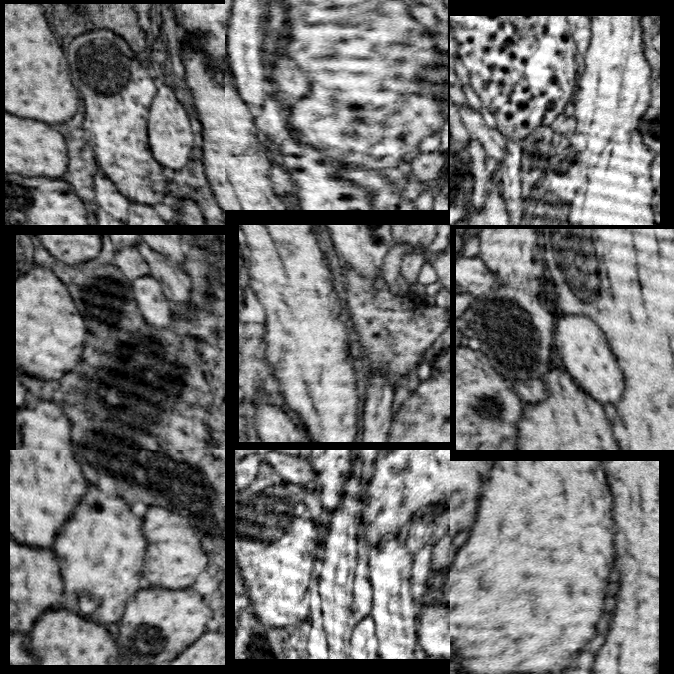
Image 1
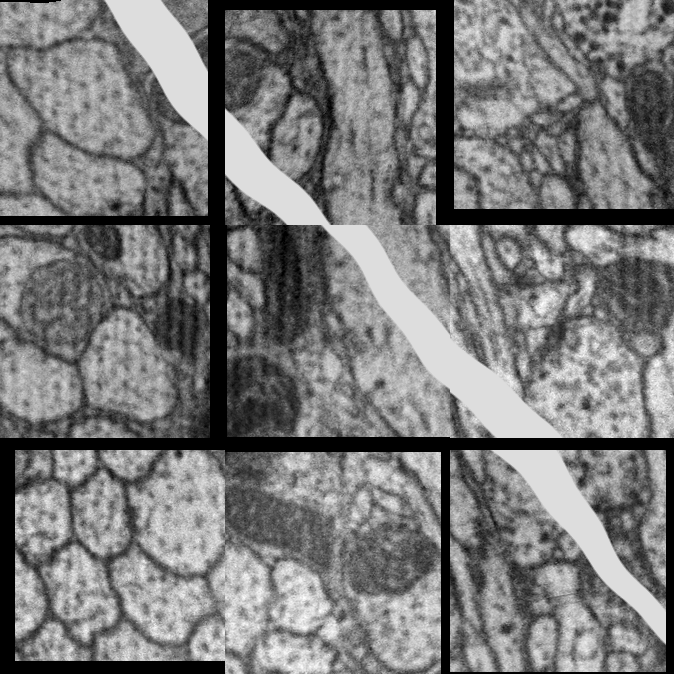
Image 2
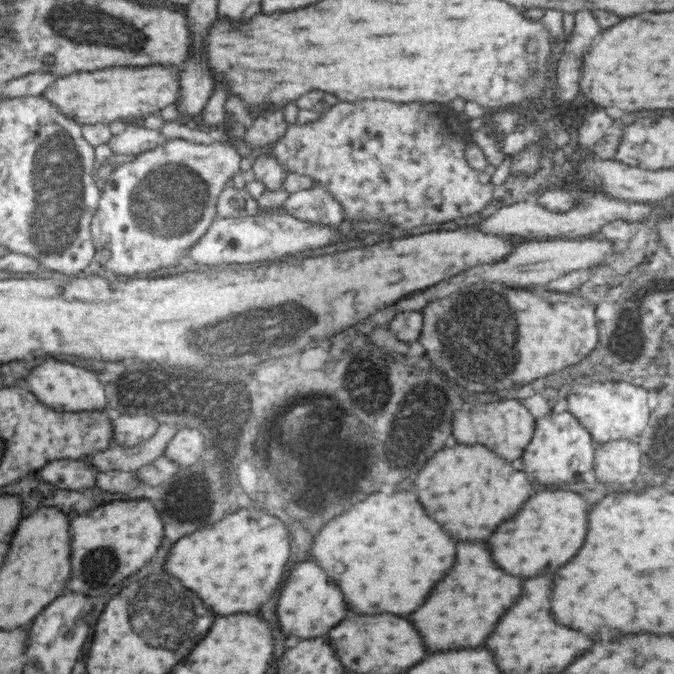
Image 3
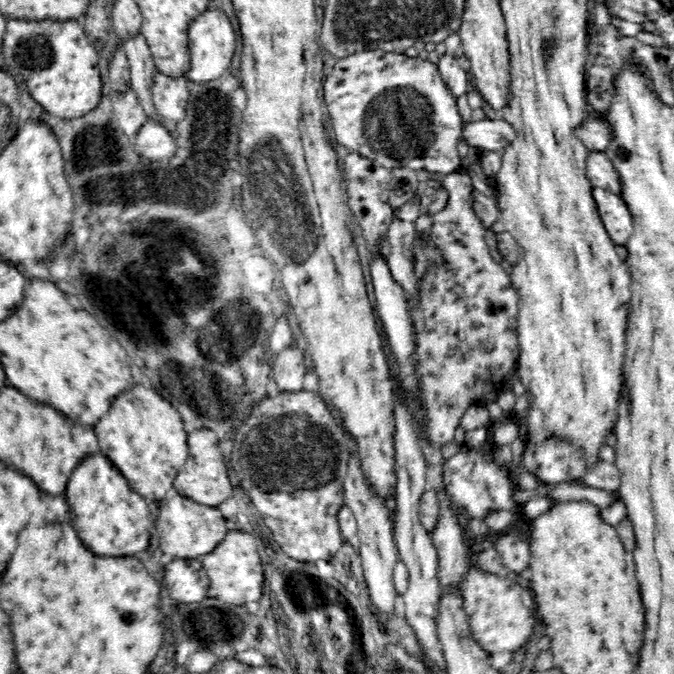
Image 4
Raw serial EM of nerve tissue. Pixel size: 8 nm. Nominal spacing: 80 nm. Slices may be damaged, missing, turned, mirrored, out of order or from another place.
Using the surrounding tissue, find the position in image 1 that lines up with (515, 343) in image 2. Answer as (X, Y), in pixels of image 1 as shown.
(400, 353)

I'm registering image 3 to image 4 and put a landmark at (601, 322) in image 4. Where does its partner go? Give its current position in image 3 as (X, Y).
(401, 16)

